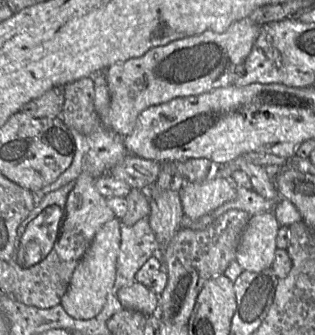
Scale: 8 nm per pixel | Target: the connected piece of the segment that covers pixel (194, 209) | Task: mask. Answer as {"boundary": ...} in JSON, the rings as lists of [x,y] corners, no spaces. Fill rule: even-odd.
{"boundary":[[[211,176],[202,182],[186,181],[178,191],[184,217],[195,221],[236,198],[233,182],[221,176]]]}

